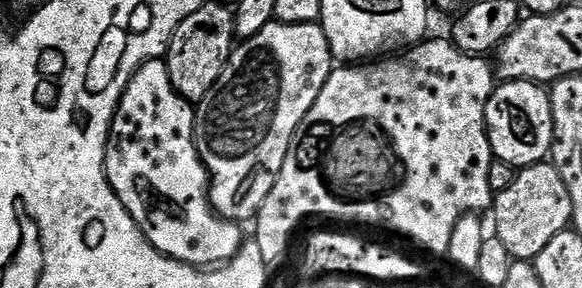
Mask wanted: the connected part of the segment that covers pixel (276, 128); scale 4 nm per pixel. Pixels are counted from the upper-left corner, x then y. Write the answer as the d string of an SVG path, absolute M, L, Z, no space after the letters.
M268 23L255 37L234 46L219 81L196 104L193 117L193 140L201 160L209 170L209 202L213 210L226 221L252 220L267 201L267 193L275 185L283 169L283 161L293 144L295 133L307 117L315 97L323 89L327 77L335 69L335 60L325 30L315 23Z

